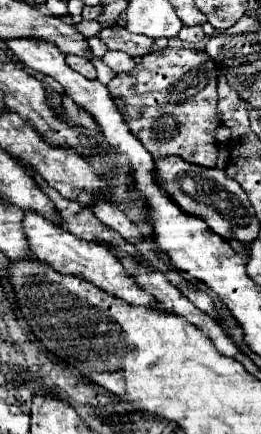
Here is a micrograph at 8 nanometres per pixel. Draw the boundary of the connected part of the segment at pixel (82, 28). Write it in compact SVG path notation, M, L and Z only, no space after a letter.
M82 21L80 25L76 25L76 29L84 35L84 37L92 37L98 35L102 31L102 25L98 21Z

